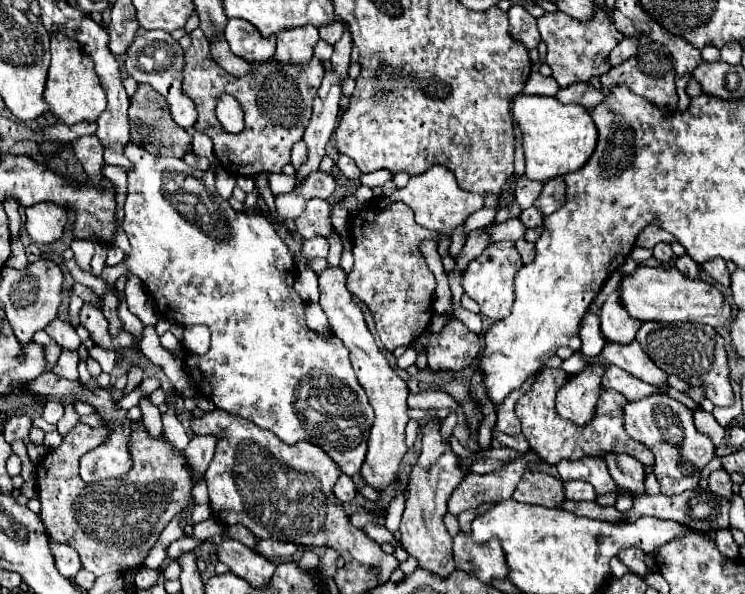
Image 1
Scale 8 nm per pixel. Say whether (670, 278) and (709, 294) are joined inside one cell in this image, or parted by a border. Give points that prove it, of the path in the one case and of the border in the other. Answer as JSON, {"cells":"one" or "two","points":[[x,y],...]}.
{"cells":"one","points":[[690,287]]}

